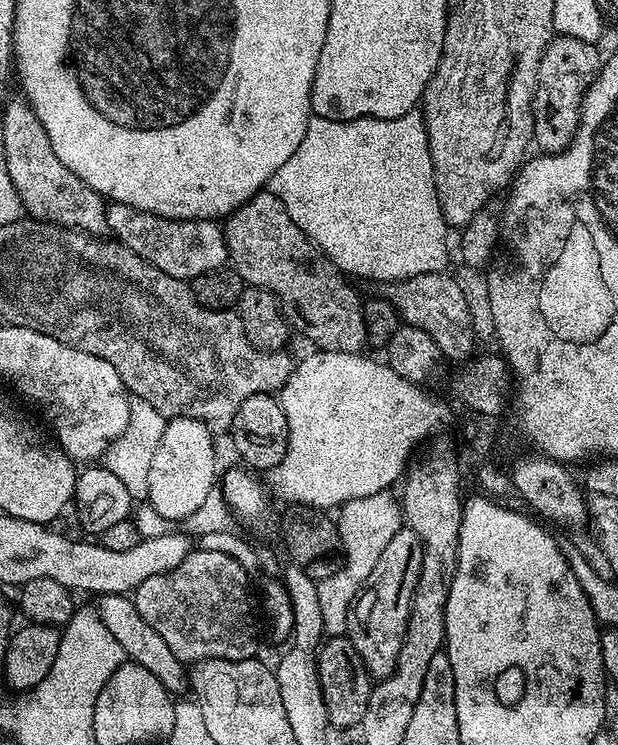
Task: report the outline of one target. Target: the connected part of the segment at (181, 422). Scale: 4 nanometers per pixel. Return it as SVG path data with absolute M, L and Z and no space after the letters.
M173 416L165 423L162 442L158 442L158 450L154 450L154 462L150 462L150 478L146 485L147 503L152 504L164 520L187 520L217 487L216 444L212 439L214 433L203 420Z

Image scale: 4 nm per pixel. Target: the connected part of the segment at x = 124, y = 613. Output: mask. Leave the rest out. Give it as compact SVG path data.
M110 594L101 595L99 600L100 620L106 626L106 630L114 634L114 642L122 646L125 657L131 663L150 670L150 674L154 674L154 678L162 682L162 686L169 694L187 693L190 688L190 672L185 661L176 657L174 650L170 650L170 646L166 646L166 641L154 631L154 626L150 626L150 622L146 622L146 618L138 614L135 599L128 594Z

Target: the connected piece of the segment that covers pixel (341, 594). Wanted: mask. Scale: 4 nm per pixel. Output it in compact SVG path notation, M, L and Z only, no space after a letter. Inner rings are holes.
M387 491L367 498L354 498L350 502L341 504L338 509L338 527L344 565L341 568L339 565L335 571L317 583L324 630L328 636L342 636L347 633L348 615L352 603L356 601L356 595L368 583L378 558L382 558L382 550L386 550L386 542L390 542L390 538L394 538L394 534L403 527L401 503L397 499L395 501L392 495L391 491Z

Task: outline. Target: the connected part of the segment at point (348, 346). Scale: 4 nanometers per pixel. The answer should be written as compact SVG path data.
M262 190L258 194L254 194L254 198L250 198L237 212L233 212L231 216L223 221L222 229L225 238L225 244L228 247L228 259L231 267L243 278L245 285L254 288L264 288L268 292L273 292L277 300L283 305L284 319L288 321L293 329L296 328L312 343L317 349L326 352L360 352L363 344L369 343L368 324L364 321L364 305L362 296L359 296L354 289L351 288L349 277L345 276L339 268L334 266L334 262L330 262L328 255L323 252L320 247L308 237L294 222L294 218L290 218L290 214L286 214L286 206L282 206L282 202L278 202L278 198L274 193Z

